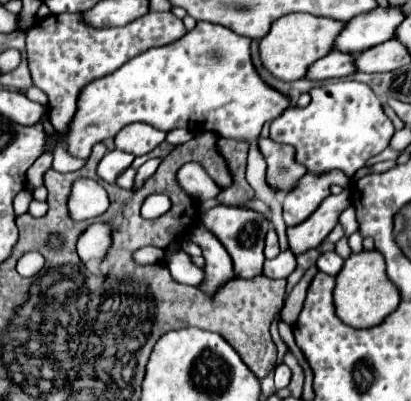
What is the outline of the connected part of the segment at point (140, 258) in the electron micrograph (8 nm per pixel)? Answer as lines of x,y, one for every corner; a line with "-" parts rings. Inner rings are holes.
142,247
132,255
136,265
152,265
162,261
162,257
164,257
164,249
158,249
158,247

